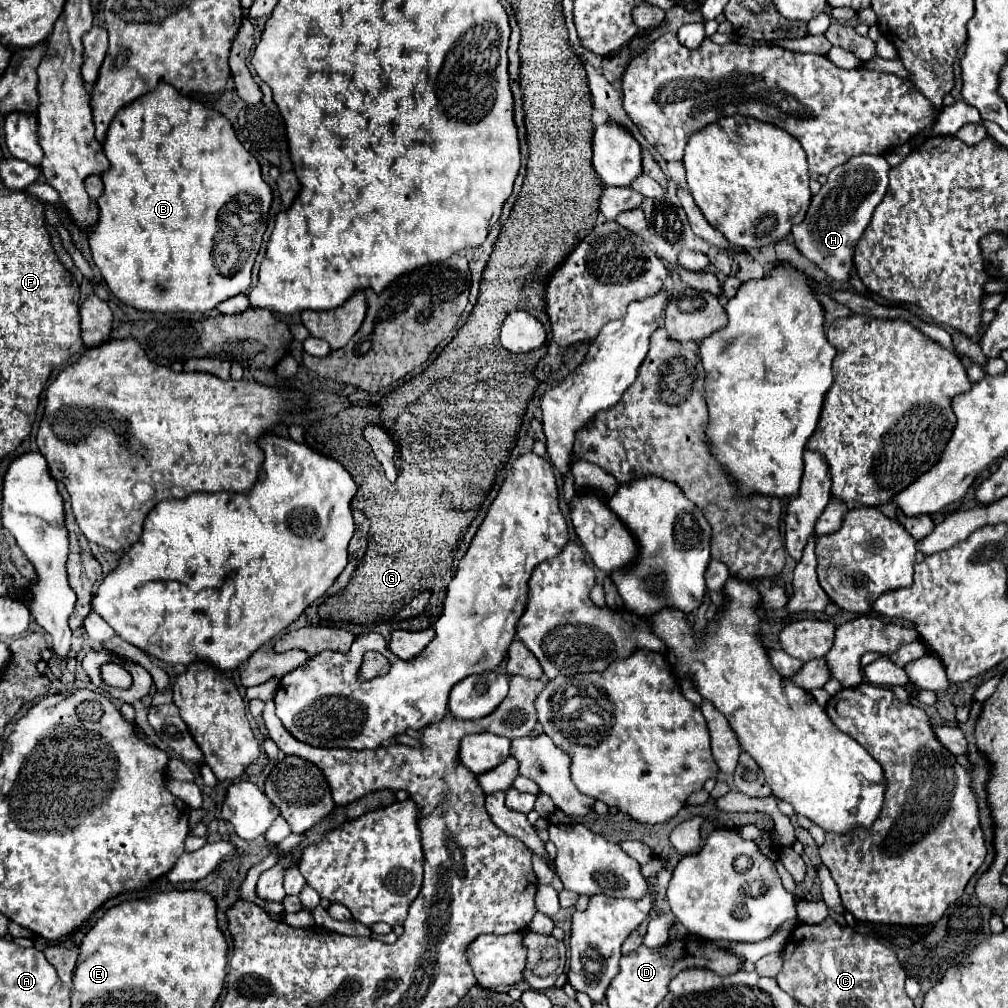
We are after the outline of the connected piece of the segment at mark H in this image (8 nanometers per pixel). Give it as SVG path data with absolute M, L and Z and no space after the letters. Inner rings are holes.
M858 155L848 159L842 167L830 171L818 195L812 197L806 219L792 227L796 249L818 269L822 269L832 281L848 281L854 245L868 227L876 205L886 195L888 169L890 165L882 155Z

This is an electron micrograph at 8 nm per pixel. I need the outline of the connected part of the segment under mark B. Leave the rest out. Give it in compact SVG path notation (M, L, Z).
M158 85L154 91L138 97L138 101L130 103L110 123L104 153L110 161L110 169L102 175L104 179L104 193L98 197L100 221L90 233L90 249L92 259L98 265L108 289L126 305L140 309L140 311L154 311L154 313L170 313L170 311L210 311L216 309L218 303L244 293L250 287L250 275L256 261L256 255L262 245L262 235L268 223L268 211L272 207L272 191L262 179L262 169L258 159L238 141L232 123L218 111L206 107L202 101L196 101L188 95L178 93L172 85Z

